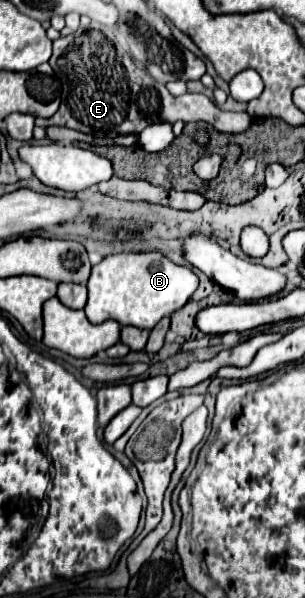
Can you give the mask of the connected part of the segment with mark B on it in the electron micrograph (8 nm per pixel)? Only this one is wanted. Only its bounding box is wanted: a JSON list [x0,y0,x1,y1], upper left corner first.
[84,251,198,331]

